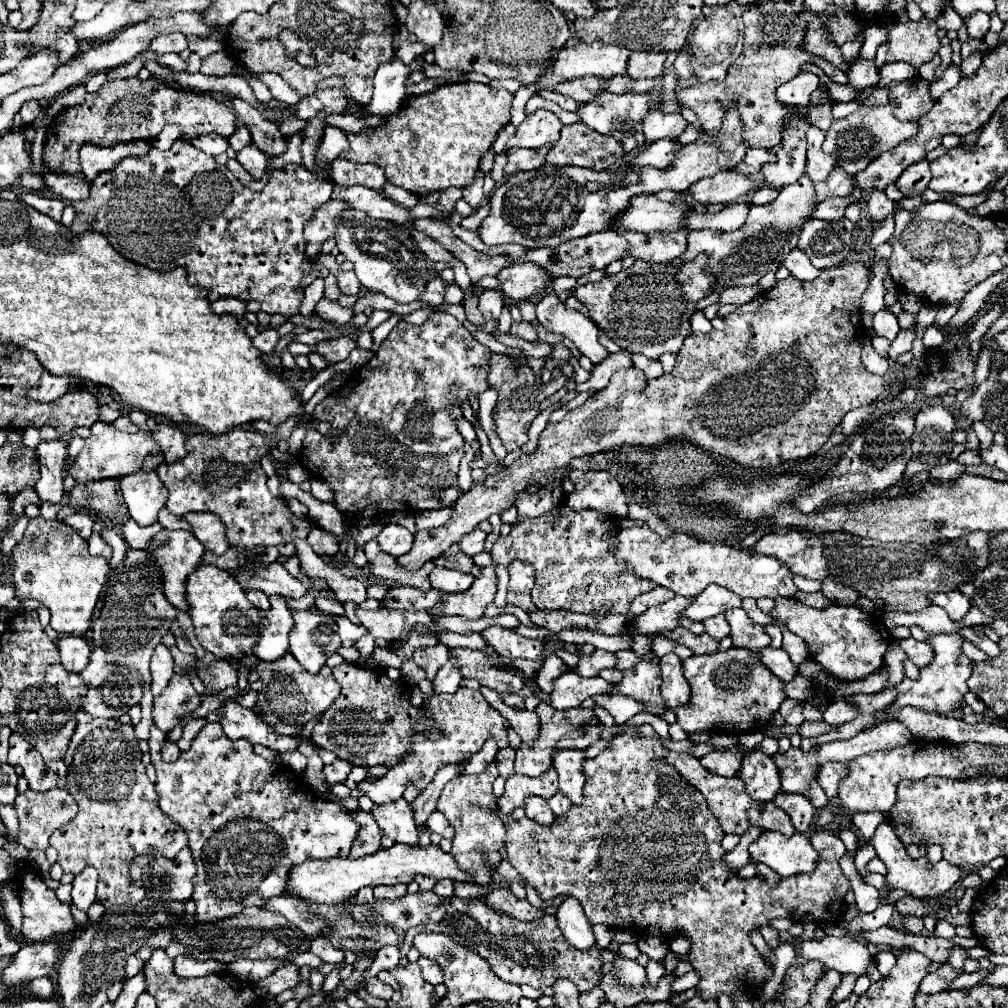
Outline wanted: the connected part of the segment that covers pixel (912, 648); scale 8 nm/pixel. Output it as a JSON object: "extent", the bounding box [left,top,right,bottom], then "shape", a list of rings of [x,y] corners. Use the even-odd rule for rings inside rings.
{"extent":[898,637,932,667],"shape":[[[908,637],[908,639],[902,639],[898,645],[906,651],[908,659],[916,667],[926,667],[932,661],[932,647],[928,643],[920,643],[920,641]]]}

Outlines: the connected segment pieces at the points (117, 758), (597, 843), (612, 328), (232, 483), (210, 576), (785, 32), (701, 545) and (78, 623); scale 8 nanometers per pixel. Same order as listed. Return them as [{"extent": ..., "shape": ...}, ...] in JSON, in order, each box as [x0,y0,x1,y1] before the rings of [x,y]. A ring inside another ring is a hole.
[{"extent":[50,713,186,907],"shape":[[[78,713],[78,725],[70,739],[70,755],[72,755],[72,795],[78,801],[78,817],[72,823],[62,825],[52,833],[50,845],[58,851],[58,865],[64,873],[78,875],[84,867],[92,865],[98,869],[98,901],[104,907],[112,905],[138,905],[146,899],[148,891],[134,883],[130,877],[130,863],[138,853],[152,853],[166,859],[172,859],[180,849],[186,847],[186,833],[176,825],[168,815],[164,815],[158,807],[158,795],[154,785],[148,781],[142,751],[138,747],[138,737],[134,735],[132,725],[122,725],[114,719],[94,719],[86,713]]]},{"extent":[504,725,850,1001],"shape":[[[632,725],[628,727],[624,733],[618,733],[614,735],[610,741],[608,741],[608,747],[594,759],[586,759],[584,761],[584,777],[586,777],[586,785],[584,785],[584,801],[582,805],[578,807],[572,807],[568,813],[560,815],[554,819],[554,823],[550,827],[542,827],[538,825],[536,821],[528,819],[528,817],[522,817],[522,819],[512,819],[512,817],[504,817],[506,821],[506,847],[508,847],[508,861],[510,865],[526,879],[526,883],[530,883],[536,893],[540,895],[540,899],[548,901],[548,899],[554,899],[554,897],[576,897],[584,909],[584,915],[586,919],[596,925],[596,923],[602,923],[606,927],[612,927],[612,929],[626,929],[626,931],[632,931],[636,935],[656,935],[656,937],[662,937],[662,939],[674,939],[674,937],[684,937],[684,939],[690,939],[692,941],[692,947],[690,951],[686,953],[686,961],[694,967],[694,971],[700,975],[700,981],[696,985],[696,991],[698,991],[698,997],[702,997],[704,1001],[706,999],[718,999],[720,993],[728,995],[730,999],[734,999],[734,991],[746,991],[746,989],[752,989],[752,993],[756,995],[760,989],[764,989],[766,981],[774,975],[772,969],[768,969],[768,961],[764,957],[758,955],[758,951],[754,949],[752,943],[748,943],[748,937],[752,931],[758,931],[762,925],[768,925],[770,919],[792,919],[792,921],[804,921],[808,915],[814,917],[816,923],[832,923],[834,919],[838,919],[842,915],[842,909],[844,909],[844,895],[850,891],[850,881],[848,877],[842,873],[840,869],[840,859],[846,855],[846,849],[844,849],[844,843],[840,841],[838,835],[834,833],[826,833],[824,829],[818,829],[810,835],[810,841],[814,845],[814,849],[820,853],[820,861],[818,861],[818,867],[812,875],[796,875],[796,877],[782,877],[778,881],[778,885],[768,885],[764,877],[756,875],[754,879],[740,879],[736,873],[732,873],[728,869],[728,865],[724,865],[725,850],[721,845],[722,837],[724,837],[724,831],[720,829],[716,817],[712,815],[712,811],[708,809],[706,805],[706,799],[700,791],[696,791],[688,781],[684,781],[680,777],[680,773],[676,773],[676,769],[672,765],[668,765],[666,761],[662,761],[660,757],[654,757],[654,753],[668,753],[668,749],[660,743],[660,739],[646,739],[646,737],[640,737],[638,735],[638,727],[640,725]]]},{"extent":[574,253,716,359],"shape":[[[700,253],[692,261],[676,267],[670,263],[634,261],[632,267],[616,275],[606,275],[596,283],[584,283],[574,291],[574,297],[586,305],[588,317],[616,345],[630,353],[640,353],[648,359],[658,359],[664,353],[678,353],[682,341],[692,333],[690,317],[696,303],[704,299],[716,285],[716,277],[706,273],[708,257]]]},{"extent":[156,429,338,557],"shape":[[[232,429],[224,435],[192,435],[186,441],[186,457],[172,463],[160,463],[156,473],[168,487],[170,497],[166,509],[174,515],[186,515],[190,511],[212,511],[220,517],[230,537],[240,541],[228,541],[230,547],[244,549],[246,553],[258,547],[276,545],[282,557],[294,557],[294,539],[304,539],[312,545],[316,555],[334,555],[338,551],[338,539],[334,533],[320,529],[310,517],[296,517],[287,503],[274,497],[266,485],[266,473],[260,467],[262,455],[268,453],[264,437],[256,431]]]},{"extent":[186,563,260,661],"shape":[[[202,563],[186,579],[186,601],[190,607],[188,615],[196,629],[196,639],[206,651],[220,659],[236,661],[240,661],[244,655],[252,655],[258,635],[260,611],[246,599],[244,589],[240,589],[240,583],[228,571]]]},{"extent":[674,1,812,147],"shape":[[[766,1],[756,5],[754,9],[744,11],[742,15],[746,33],[744,33],[744,49],[738,55],[738,59],[728,67],[724,81],[698,81],[694,87],[682,87],[680,81],[688,79],[688,61],[692,59],[690,53],[684,49],[678,53],[674,61],[676,71],[676,101],[678,105],[688,105],[692,111],[696,111],[704,133],[714,135],[722,127],[724,111],[732,101],[738,101],[740,117],[744,123],[744,139],[750,143],[750,147],[776,147],[782,139],[782,117],[788,113],[788,107],[778,103],[776,89],[794,79],[798,75],[798,69],[802,63],[812,63],[812,57],[800,49],[800,43],[804,39],[806,21],[800,17],[800,13],[794,13],[790,3],[774,3]]]},{"extent":[614,527,796,597],"shape":[[[650,527],[620,529],[616,535],[614,557],[628,567],[634,567],[634,575],[656,581],[658,585],[670,587],[676,595],[694,597],[706,589],[706,585],[716,583],[728,587],[738,597],[794,597],[796,585],[792,583],[790,569],[766,555],[750,555],[742,545],[730,547],[722,543],[708,543],[696,539],[688,533],[676,531],[670,537],[660,537]]]},{"extent":[12,517,108,635],"shape":[[[44,517],[30,519],[24,539],[12,549],[14,559],[14,587],[16,599],[38,599],[42,601],[52,613],[52,629],[70,635],[84,635],[90,627],[92,611],[96,607],[98,595],[108,577],[108,561],[104,557],[92,557],[88,553],[88,541],[84,541],[76,529],[64,525],[64,521],[46,521]]]}]

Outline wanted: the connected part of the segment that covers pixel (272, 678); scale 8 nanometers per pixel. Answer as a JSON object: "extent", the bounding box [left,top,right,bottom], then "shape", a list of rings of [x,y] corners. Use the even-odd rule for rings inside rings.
{"extent":[254,653,340,725],"shape":[[[288,653],[274,663],[260,661],[256,667],[256,673],[258,673],[258,679],[262,681],[262,689],[258,691],[258,701],[254,709],[260,709],[262,713],[274,713],[286,723],[304,725],[314,715],[324,713],[340,695],[340,685],[334,681],[332,671],[328,667],[322,667],[318,675],[312,675]]]}

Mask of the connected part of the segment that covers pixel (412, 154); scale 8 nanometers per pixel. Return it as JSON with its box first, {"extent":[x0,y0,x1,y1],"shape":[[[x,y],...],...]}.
{"extent":[340,83,512,197],"shape":[[[446,83],[438,89],[424,93],[424,95],[412,95],[408,97],[400,111],[390,115],[380,127],[376,129],[364,129],[362,133],[350,133],[350,151],[340,155],[356,163],[374,163],[386,171],[386,179],[392,185],[398,185],[418,197],[444,191],[448,187],[468,187],[474,181],[474,175],[478,171],[480,157],[492,147],[492,141],[496,141],[498,131],[510,123],[510,103],[512,95],[506,89],[494,89],[484,83]]]}

